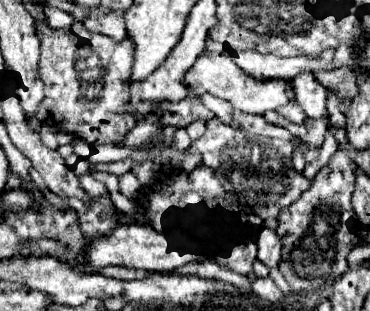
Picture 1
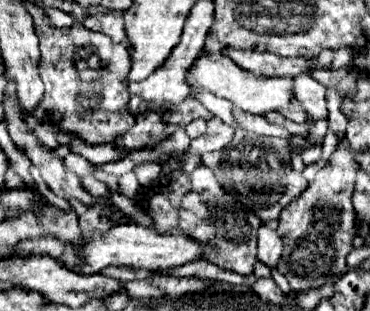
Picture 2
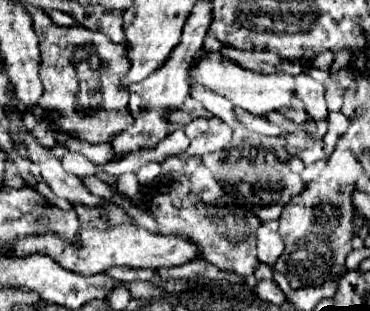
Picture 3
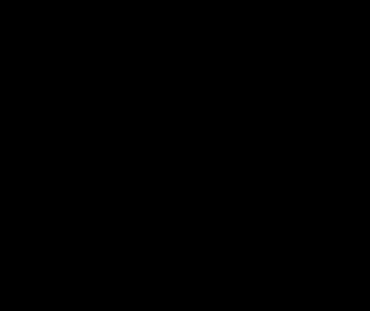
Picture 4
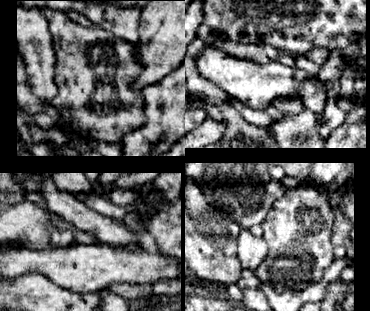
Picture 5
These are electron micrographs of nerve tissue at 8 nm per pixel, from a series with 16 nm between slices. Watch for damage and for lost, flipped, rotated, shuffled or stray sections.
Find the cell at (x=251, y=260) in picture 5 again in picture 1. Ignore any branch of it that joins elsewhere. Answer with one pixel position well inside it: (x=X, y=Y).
(x=270, y=247)

